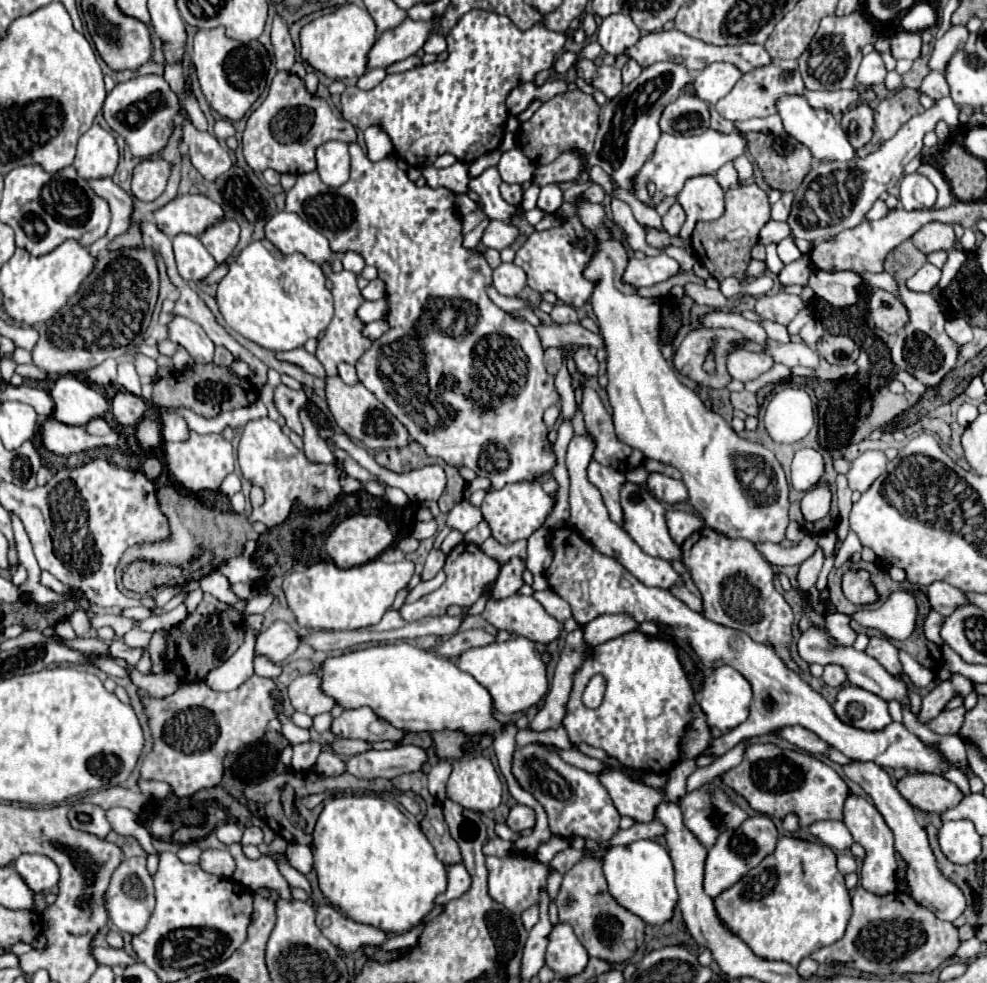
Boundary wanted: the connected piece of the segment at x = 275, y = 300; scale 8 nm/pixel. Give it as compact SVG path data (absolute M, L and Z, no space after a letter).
M258 240L248 244L238 258L230 264L228 274L218 284L216 294L218 308L226 320L226 324L246 336L248 340L256 342L262 348L280 352L280 350L294 350L306 344L306 340L316 338L324 332L332 320L334 306L332 306L332 292L326 288L326 274L324 270L310 262L304 254L282 254L272 242Z

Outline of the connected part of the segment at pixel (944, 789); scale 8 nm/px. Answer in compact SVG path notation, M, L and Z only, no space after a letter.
M906 774L896 788L912 806L936 814L954 808L964 798L954 782L936 774Z

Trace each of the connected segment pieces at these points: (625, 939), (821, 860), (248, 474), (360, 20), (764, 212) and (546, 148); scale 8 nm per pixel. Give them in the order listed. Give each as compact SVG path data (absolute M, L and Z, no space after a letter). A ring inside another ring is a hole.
M586 854L580 862L576 862L566 874L556 898L560 922L566 922L574 928L574 934L588 950L590 956L602 958L610 964L626 962L636 948L644 942L646 924L626 908L622 908L606 886L606 876L602 874L602 860Z
M794 836L780 838L776 850L766 856L756 868L752 868L748 872L748 878L744 876L732 888L714 898L714 904L722 922L736 936L740 936L758 956L766 960L782 960L792 966L798 966L798 962L810 956L814 950L840 940L852 912L850 894L844 886L844 876L836 868L836 854L832 852L832 848Z
M270 418L252 420L244 426L240 444L238 444L238 464L246 480L258 484L266 492L266 502L250 514L250 522L262 522L268 528L282 524L296 500L306 504L312 510L326 510L330 502L340 494L338 472L328 464L308 464L302 450L298 450L290 438L282 432L278 422ZM312 486L312 492L308 492Z
M344 4L334 14L320 16L318 20L304 26L300 32L302 58L332 80L364 76L368 72L368 52L372 50L376 40L378 32L372 16L366 8L358 8L354 4Z
M738 184L726 192L726 212L712 222L698 222L692 234L692 248L710 270L710 274L722 282L728 276L746 280L746 270L750 264L750 250L758 242L760 228L770 220L770 204L764 190L756 184Z
M580 90L558 94L552 100L544 102L530 120L520 124L520 130L516 134L518 146L536 166L554 162L564 150L580 150L582 156L588 158L598 132L598 114L600 108L590 94L584 94Z

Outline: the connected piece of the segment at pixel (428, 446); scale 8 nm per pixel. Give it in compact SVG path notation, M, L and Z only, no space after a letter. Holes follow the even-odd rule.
M356 142L348 144L348 150L350 150L350 158L352 158L350 180L346 184L342 184L340 188L330 188L320 180L318 172L300 174L294 188L286 194L286 212L298 214L306 224L310 224L320 234L324 234L330 240L330 248L334 254L346 252L346 250L360 252L364 256L366 264L376 266L378 276L386 282L386 298L390 304L390 312L388 312L390 330L386 334L382 334L378 340L374 340L372 348L368 352L364 352L362 358L356 362L360 382L408 428L410 438L416 440L420 446L424 446L428 456L442 458L446 464L450 464L454 468L460 468L460 466L472 468L478 476L484 476L490 480L492 490L500 490L508 482L532 482L538 476L552 474L552 470L556 466L556 454L552 450L552 444L548 442L548 426L544 424L542 416L544 416L546 408L550 408L558 402L554 378L546 372L546 368L542 364L544 350L540 346L534 326L528 322L514 320L510 314L500 310L486 296L486 284L492 282L492 268L486 264L480 248L476 248L474 252L468 252L462 246L462 222L460 222L460 214L454 206L456 194L446 188L430 188L430 186L418 188L414 182L410 182L410 178L398 166L398 160L394 156L388 156L382 162L370 162L368 156L362 152L362 148ZM516 380L526 380L526 386L516 386Z

